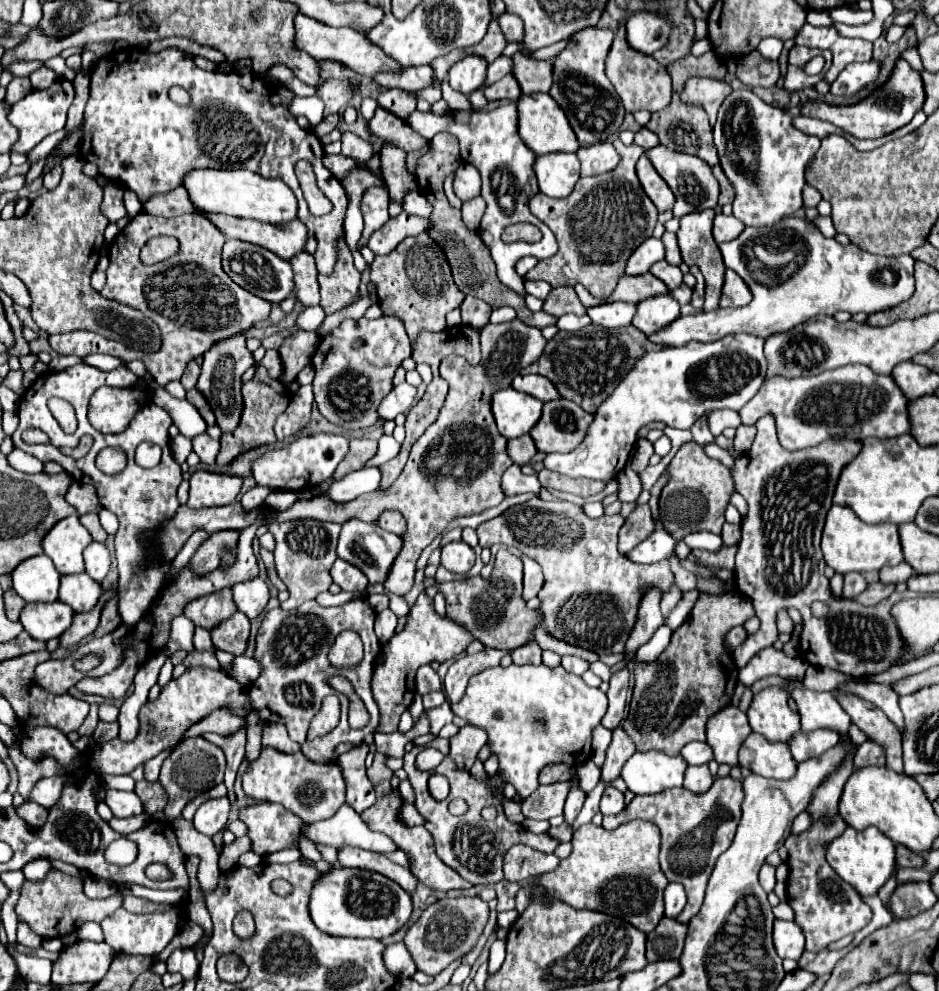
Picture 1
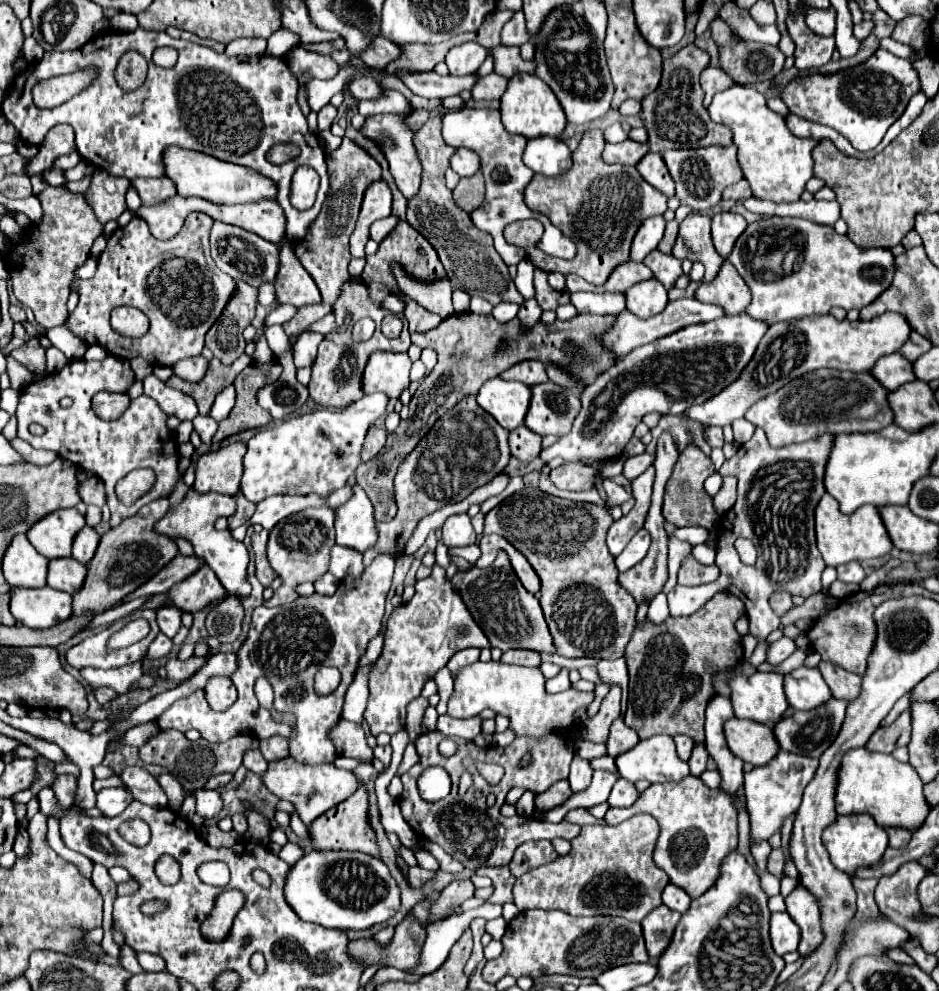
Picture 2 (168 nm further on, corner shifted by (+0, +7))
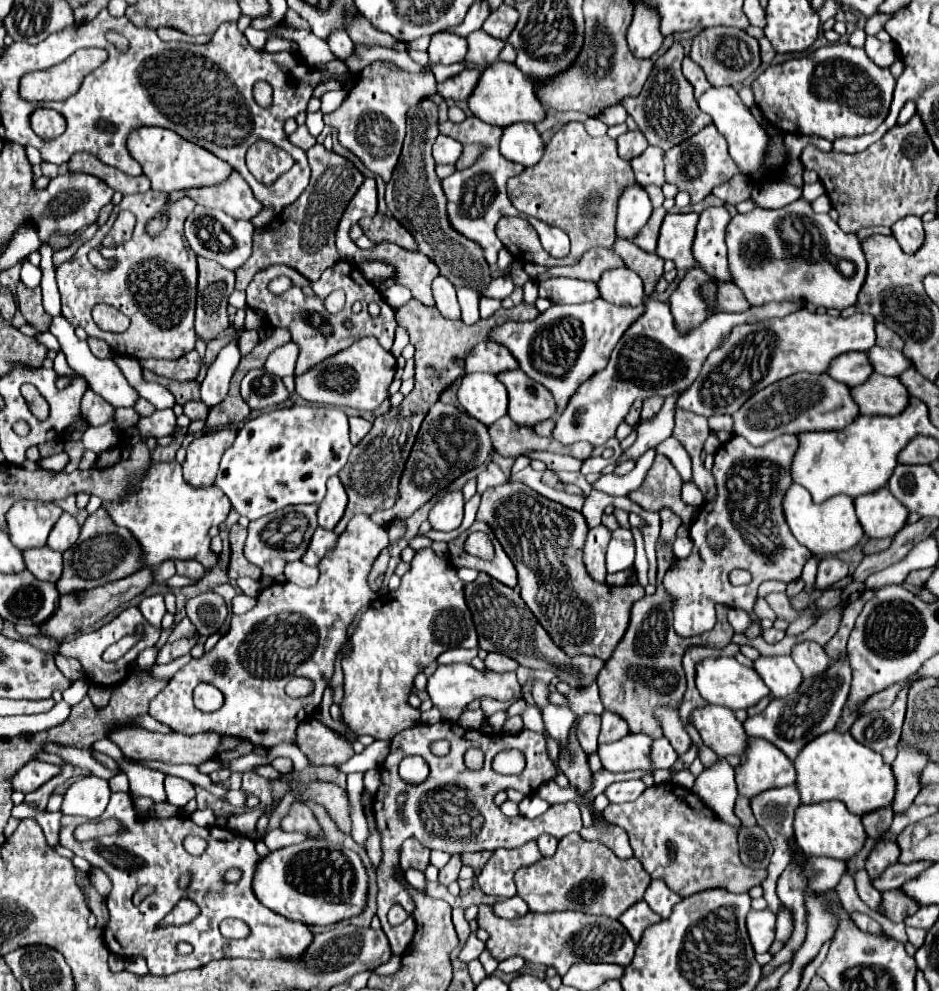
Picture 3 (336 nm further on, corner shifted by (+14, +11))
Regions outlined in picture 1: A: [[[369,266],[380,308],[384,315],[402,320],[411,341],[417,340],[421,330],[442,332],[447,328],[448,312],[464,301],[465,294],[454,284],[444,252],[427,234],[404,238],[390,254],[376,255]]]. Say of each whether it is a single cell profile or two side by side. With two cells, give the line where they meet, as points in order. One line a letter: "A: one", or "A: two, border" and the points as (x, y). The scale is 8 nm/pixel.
A: one

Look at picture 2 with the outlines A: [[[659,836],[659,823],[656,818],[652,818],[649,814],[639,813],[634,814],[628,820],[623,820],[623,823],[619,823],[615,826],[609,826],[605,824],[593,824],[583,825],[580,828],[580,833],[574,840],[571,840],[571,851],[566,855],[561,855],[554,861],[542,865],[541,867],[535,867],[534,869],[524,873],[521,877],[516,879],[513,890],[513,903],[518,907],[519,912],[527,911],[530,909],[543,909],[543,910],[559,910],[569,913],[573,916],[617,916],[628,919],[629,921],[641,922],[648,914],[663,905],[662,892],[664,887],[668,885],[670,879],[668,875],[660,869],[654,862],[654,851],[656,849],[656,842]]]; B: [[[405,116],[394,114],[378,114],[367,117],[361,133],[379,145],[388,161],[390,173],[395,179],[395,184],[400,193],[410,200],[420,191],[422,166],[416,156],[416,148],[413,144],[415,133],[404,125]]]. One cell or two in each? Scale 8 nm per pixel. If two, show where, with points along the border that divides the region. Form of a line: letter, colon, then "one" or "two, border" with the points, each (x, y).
A: one
B: one

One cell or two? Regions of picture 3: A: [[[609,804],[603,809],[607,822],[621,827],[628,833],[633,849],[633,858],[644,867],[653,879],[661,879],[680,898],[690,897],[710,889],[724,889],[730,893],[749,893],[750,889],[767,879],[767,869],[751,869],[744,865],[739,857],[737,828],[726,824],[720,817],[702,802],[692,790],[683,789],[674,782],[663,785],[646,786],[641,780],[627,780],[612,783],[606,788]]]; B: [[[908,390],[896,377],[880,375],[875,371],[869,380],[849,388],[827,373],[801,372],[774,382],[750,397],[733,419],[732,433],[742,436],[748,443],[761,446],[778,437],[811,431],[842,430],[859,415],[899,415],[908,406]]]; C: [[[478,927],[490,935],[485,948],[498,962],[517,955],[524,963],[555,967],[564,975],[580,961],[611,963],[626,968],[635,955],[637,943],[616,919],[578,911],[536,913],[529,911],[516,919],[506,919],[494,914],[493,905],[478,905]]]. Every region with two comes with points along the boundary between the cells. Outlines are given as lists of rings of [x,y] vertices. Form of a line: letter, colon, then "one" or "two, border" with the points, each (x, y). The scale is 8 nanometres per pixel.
A: two, border (646, 787), (634, 800), (609, 804)
B: two, border (850, 388), (849, 394), (861, 413)
C: one

